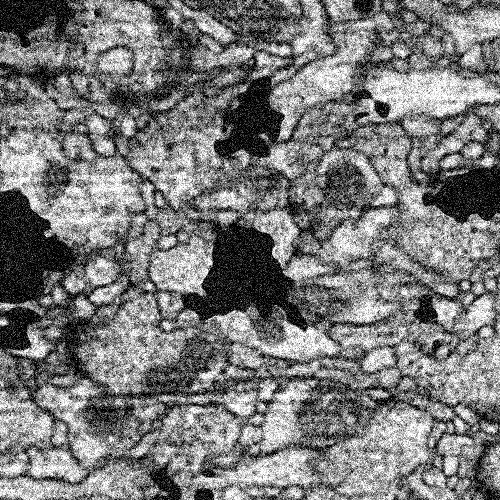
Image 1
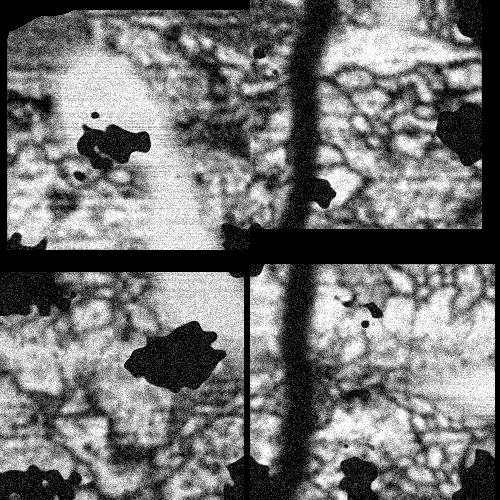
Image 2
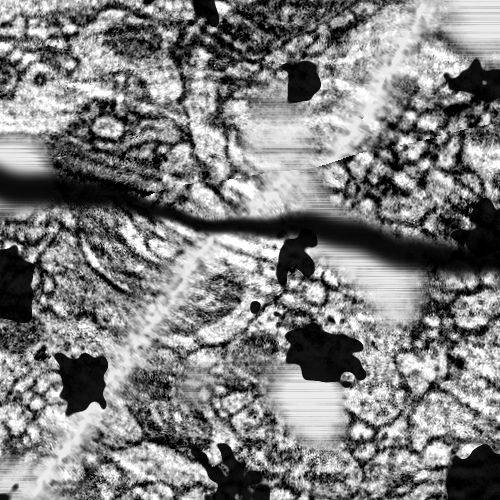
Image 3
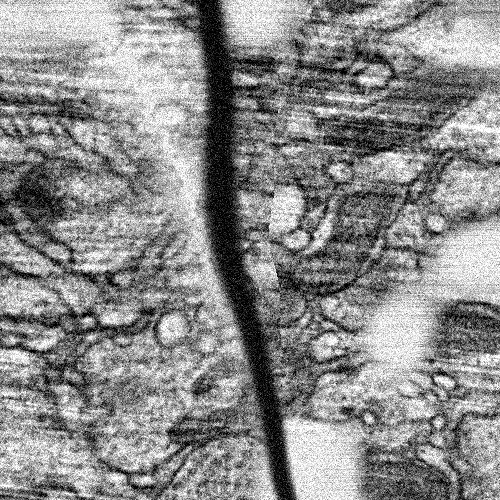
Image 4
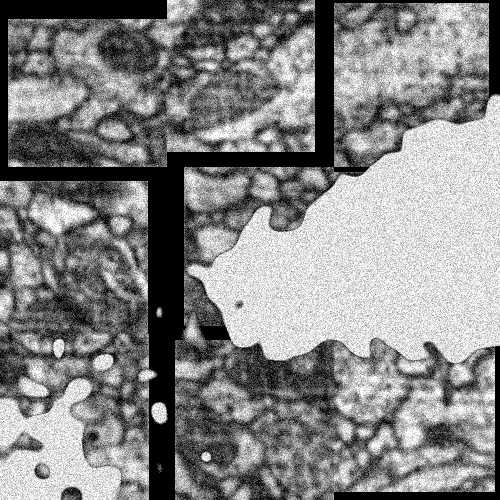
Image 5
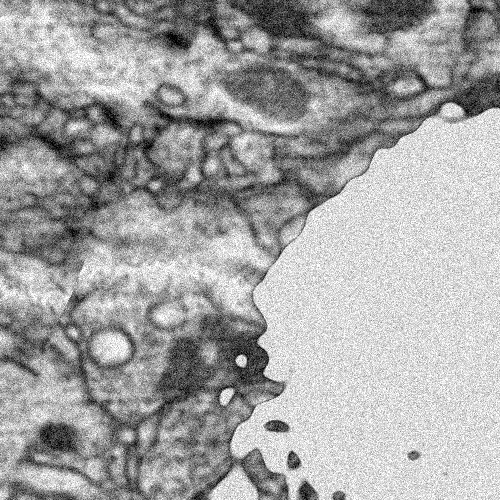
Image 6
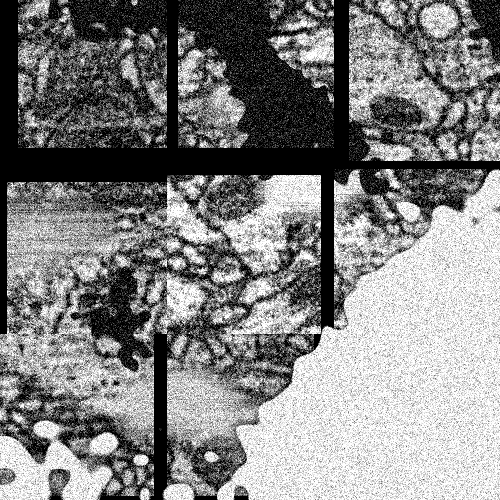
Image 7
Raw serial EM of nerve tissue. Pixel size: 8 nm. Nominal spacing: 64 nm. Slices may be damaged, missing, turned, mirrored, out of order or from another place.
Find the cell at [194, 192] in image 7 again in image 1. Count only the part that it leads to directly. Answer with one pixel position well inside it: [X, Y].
[343, 6]

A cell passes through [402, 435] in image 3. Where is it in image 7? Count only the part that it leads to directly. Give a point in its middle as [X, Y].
[447, 141]

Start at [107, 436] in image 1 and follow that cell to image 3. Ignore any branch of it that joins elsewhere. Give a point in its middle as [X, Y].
[420, 369]

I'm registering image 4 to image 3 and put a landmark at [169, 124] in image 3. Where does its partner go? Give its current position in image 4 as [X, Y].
[311, 88]

